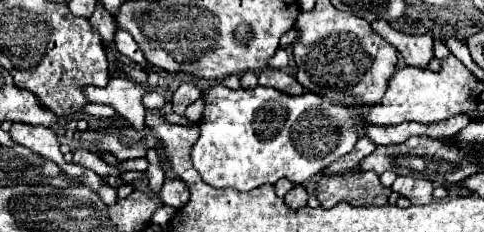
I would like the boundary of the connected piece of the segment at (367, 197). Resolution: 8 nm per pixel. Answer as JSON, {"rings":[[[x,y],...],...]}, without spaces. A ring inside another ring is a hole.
{"rings":[[[348,171],[342,175],[324,175],[316,185],[316,199],[320,207],[330,209],[340,201],[346,201],[356,207],[370,207],[370,205],[386,205],[390,197],[390,189],[386,189],[374,171]]]}

